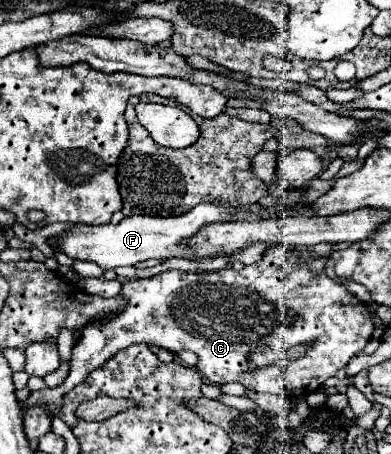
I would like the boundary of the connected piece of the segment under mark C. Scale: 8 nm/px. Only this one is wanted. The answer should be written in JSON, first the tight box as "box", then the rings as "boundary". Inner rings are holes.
{"box":[26,245,374,417],"boundary":[[[280,245],[268,247],[260,261],[246,265],[240,271],[232,271],[230,267],[212,273],[164,271],[150,279],[128,281],[122,287],[122,295],[128,299],[128,305],[122,313],[86,325],[82,339],[72,349],[72,367],[66,381],[56,389],[32,393],[26,401],[26,407],[42,403],[48,407],[50,417],[54,417],[62,405],[64,393],[82,383],[90,371],[94,371],[108,357],[118,353],[118,349],[130,347],[134,343],[160,345],[172,353],[184,349],[196,353],[198,371],[214,385],[238,381],[258,393],[284,395],[286,391],[288,397],[300,397],[306,393],[314,393],[328,377],[334,377],[342,367],[346,367],[346,363],[358,351],[364,349],[370,335],[374,333],[374,323],[364,303],[356,301],[354,295],[350,295],[342,283],[336,283],[326,273],[312,273],[310,265],[304,263],[300,255],[292,251],[288,253],[288,249]],[[334,295],[346,295],[346,299],[340,297],[340,303],[336,305]]]}

